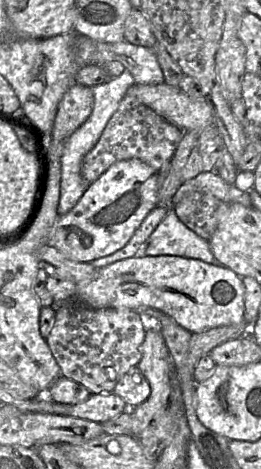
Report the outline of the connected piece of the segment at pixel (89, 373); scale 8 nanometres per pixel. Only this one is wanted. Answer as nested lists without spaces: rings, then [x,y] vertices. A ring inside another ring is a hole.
[[[74,298],[59,304],[54,302],[51,307],[55,309],[55,323],[46,342],[60,368],[60,376],[82,384],[91,394],[113,392],[121,377],[139,363],[146,330],[159,327],[159,321],[147,313],[132,309],[92,309]]]

